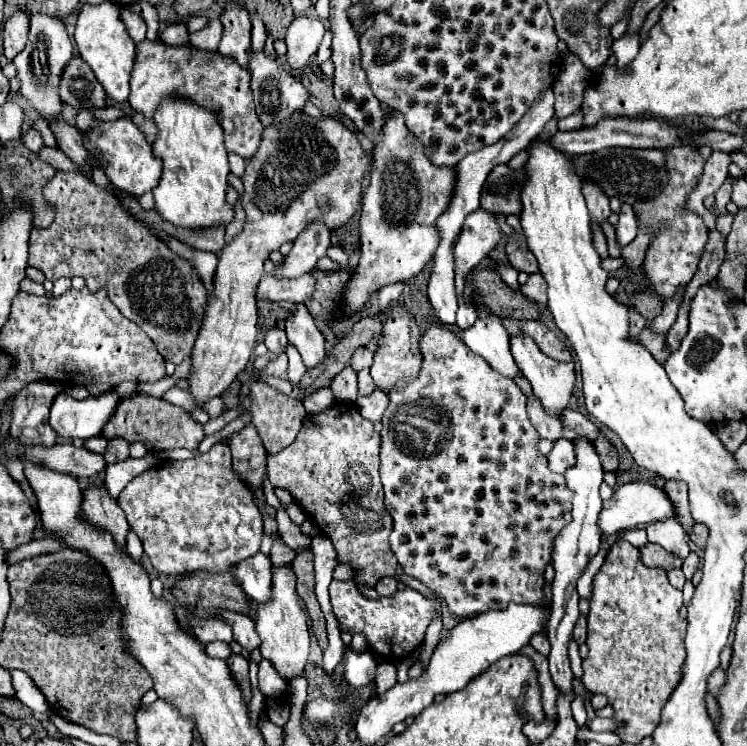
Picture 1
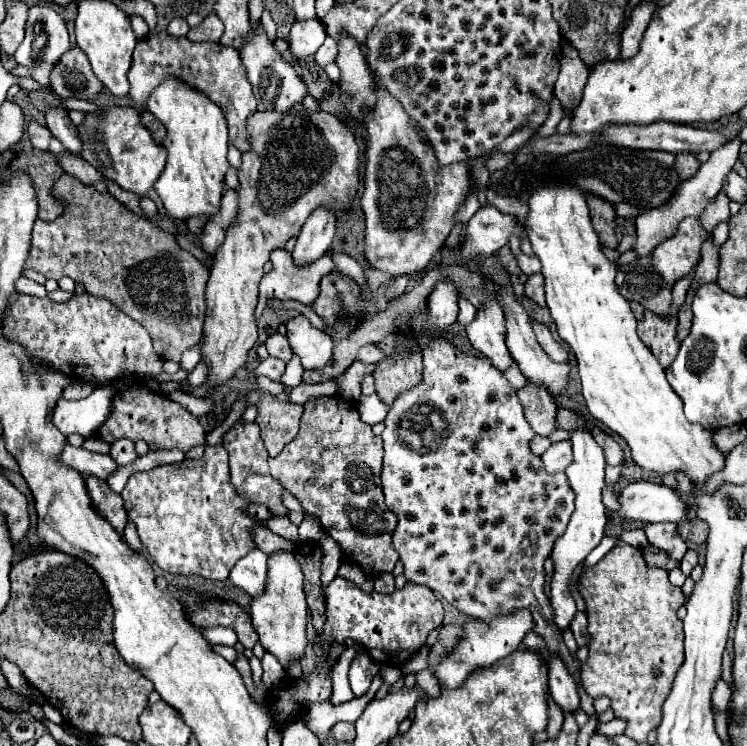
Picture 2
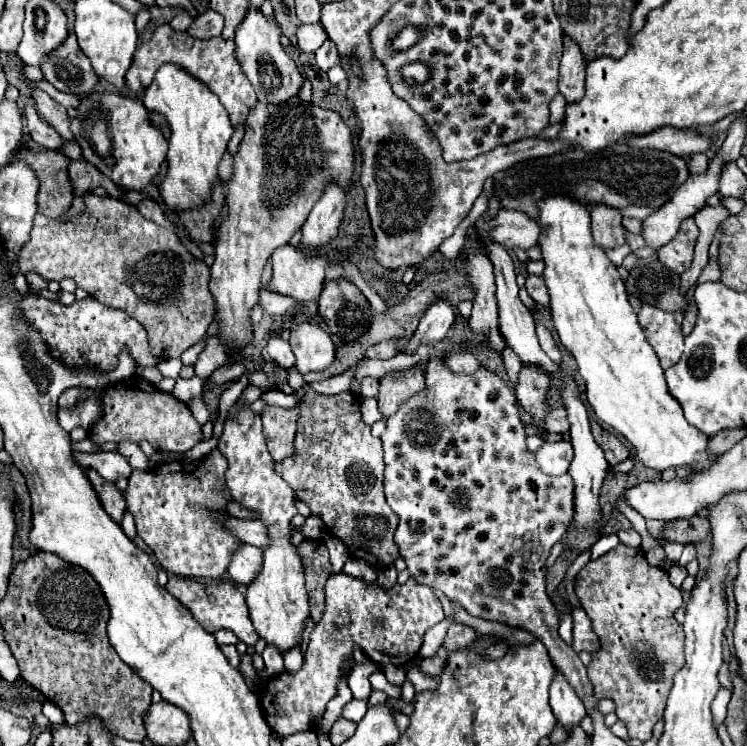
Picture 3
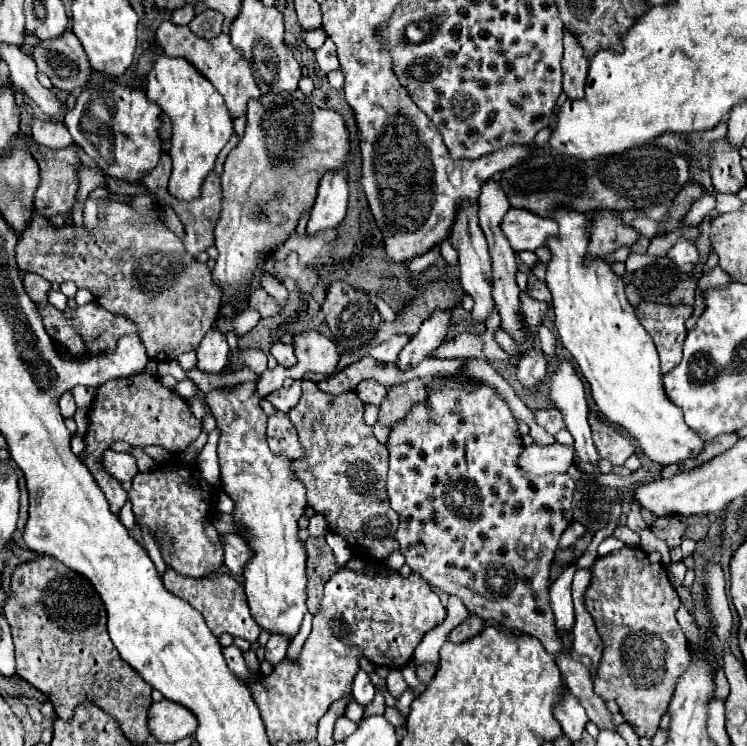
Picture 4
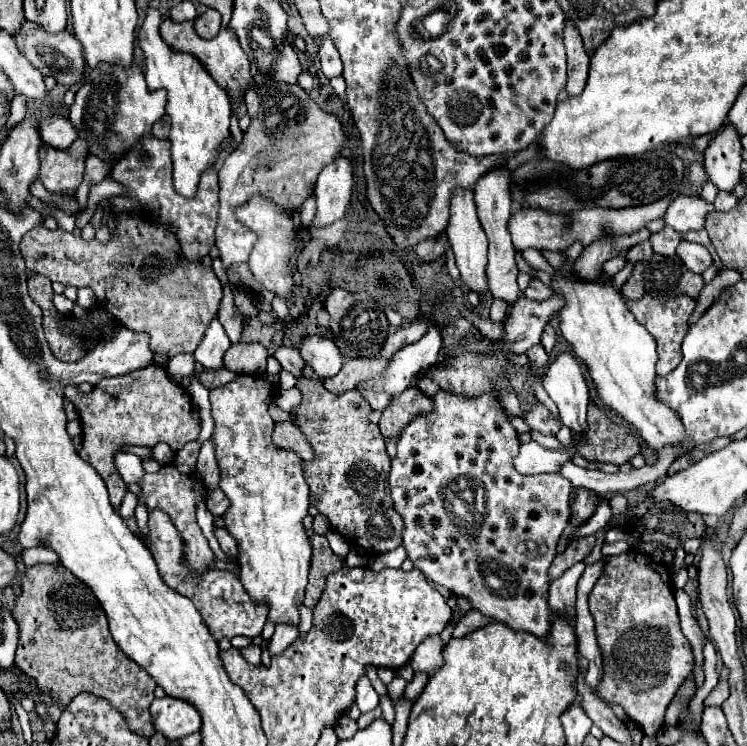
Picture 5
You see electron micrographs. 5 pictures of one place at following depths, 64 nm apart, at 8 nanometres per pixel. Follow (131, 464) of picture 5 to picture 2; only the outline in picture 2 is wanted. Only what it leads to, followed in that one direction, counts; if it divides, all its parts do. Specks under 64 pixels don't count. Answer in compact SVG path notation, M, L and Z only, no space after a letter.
M70 444L64 446L60 454L60 464L66 464L80 474L92 474L100 480L106 480L118 468L118 464L114 464L114 460L108 454L88 452L84 448L74 448Z

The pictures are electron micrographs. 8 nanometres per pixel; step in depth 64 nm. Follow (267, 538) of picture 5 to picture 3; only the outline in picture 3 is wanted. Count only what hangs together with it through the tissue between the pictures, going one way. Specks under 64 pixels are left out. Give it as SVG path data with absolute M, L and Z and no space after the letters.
M232 406L228 420L224 424L224 432L218 440L218 448L224 452L228 460L226 484L230 488L232 498L242 506L260 510L260 520L268 528L270 546L264 550L262 572L258 574L254 584L248 586L246 604L258 636L264 638L266 644L276 646L280 654L284 654L300 646L304 620L310 616L308 596L304 588L304 568L300 564L296 548L290 544L290 520L294 514L298 514L298 510L294 508L296 494L292 492L292 488L288 488L282 476L276 476L274 460L270 458L266 440L262 436L260 416L254 414L250 406L242 410L236 410Z

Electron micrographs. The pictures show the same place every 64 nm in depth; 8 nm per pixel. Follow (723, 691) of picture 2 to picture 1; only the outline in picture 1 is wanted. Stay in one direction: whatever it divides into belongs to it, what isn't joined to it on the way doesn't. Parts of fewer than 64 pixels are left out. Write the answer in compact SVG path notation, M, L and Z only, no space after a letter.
M718 666L718 668L708 676L708 690L710 690L714 696L718 696L720 688L724 686L724 680L726 680L726 674L724 674L722 666Z

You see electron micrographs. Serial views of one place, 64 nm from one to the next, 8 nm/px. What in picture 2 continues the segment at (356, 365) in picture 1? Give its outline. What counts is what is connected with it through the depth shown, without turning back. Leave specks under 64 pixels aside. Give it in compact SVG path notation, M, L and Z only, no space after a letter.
M370 344L370 346L364 346L358 350L356 360L364 362L364 364L376 364L376 360L380 360L380 356L384 356L384 352L378 350L374 344Z

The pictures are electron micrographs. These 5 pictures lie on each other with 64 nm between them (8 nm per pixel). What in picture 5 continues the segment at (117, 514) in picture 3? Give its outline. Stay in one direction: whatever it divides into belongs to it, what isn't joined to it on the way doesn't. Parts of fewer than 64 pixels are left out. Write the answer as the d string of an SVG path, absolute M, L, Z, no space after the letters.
M156 364L132 374L106 378L96 384L90 394L80 394L76 386L68 386L64 396L76 404L80 414L84 436L80 456L102 476L110 502L116 510L126 494L126 484L120 480L120 474L112 464L112 456L124 444L152 448L158 442L166 442L174 452L178 452L186 442L196 440L200 434L200 424L192 416L190 394L182 386L170 382L166 370Z

